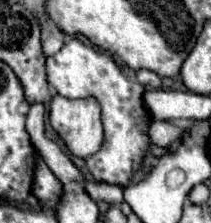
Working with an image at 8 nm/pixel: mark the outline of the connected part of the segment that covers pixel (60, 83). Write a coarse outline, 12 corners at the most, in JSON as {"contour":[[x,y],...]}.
{"contour":[[68,40],[46,58],[60,96],[94,96],[98,182],[126,186],[148,150],[144,86],[110,54]]}

